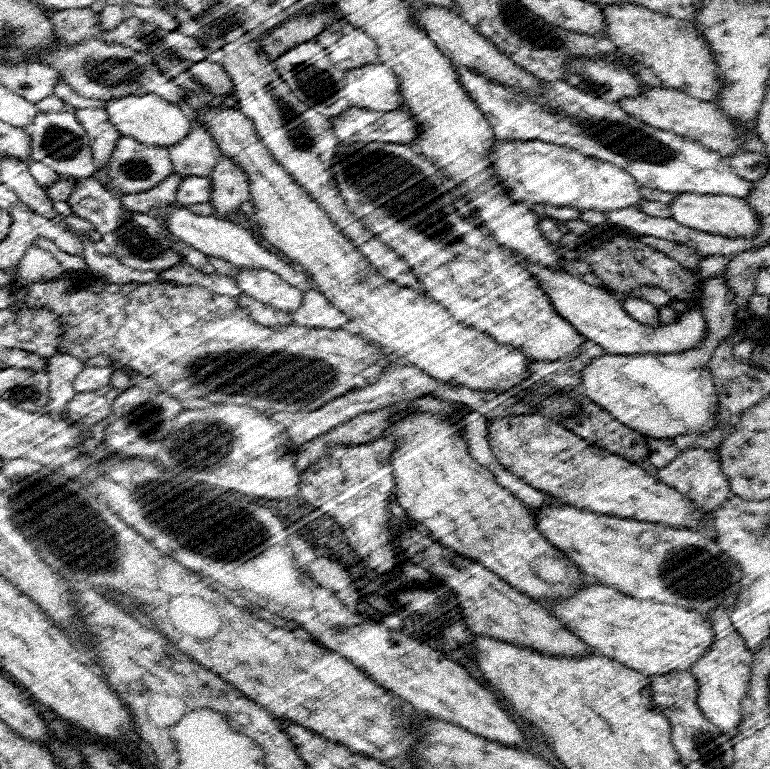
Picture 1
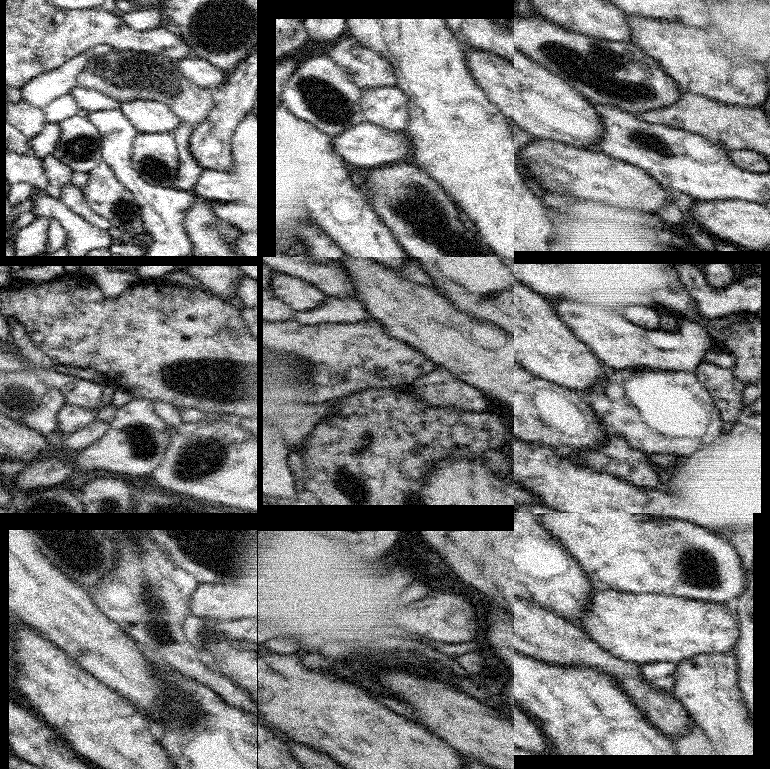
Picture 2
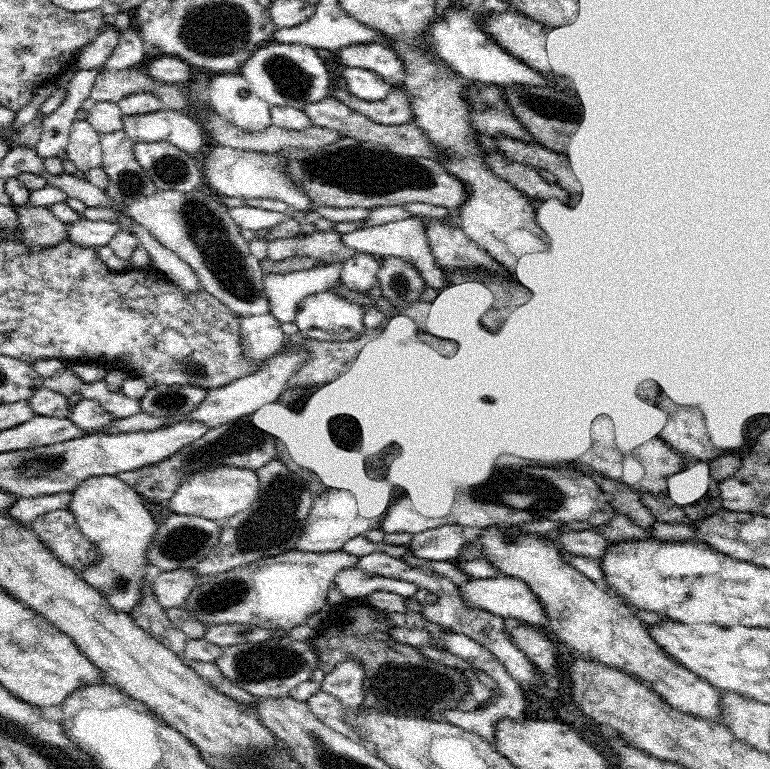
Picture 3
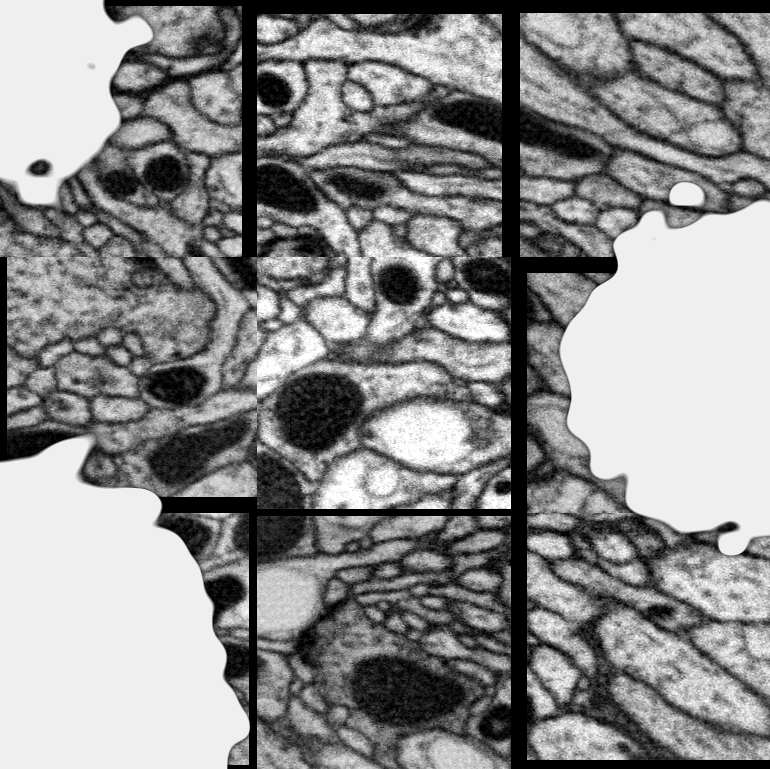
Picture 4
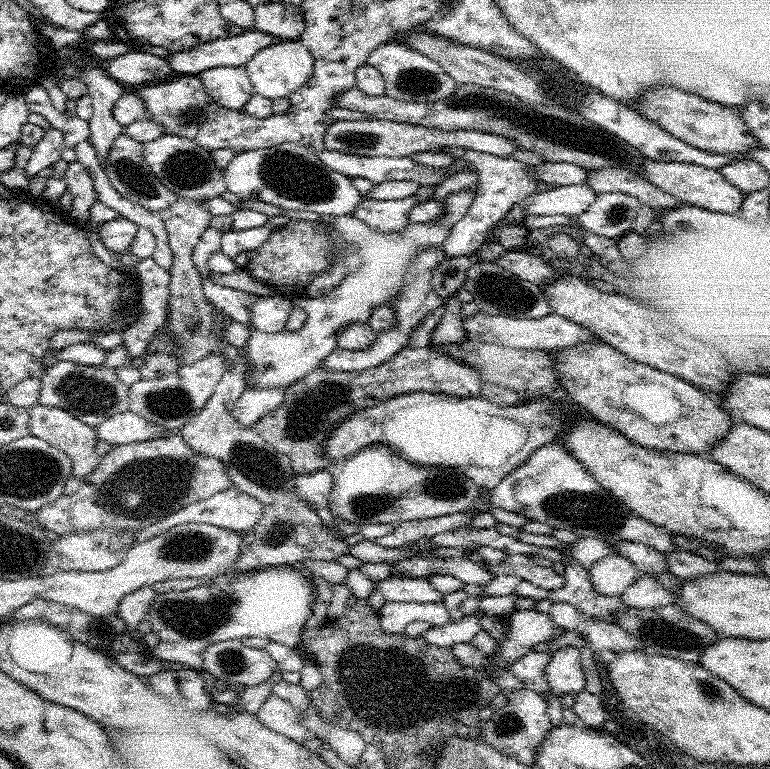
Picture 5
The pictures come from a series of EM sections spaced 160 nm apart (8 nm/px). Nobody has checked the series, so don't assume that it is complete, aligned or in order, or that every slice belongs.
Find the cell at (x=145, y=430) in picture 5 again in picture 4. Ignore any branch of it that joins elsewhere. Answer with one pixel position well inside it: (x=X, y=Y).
(x=106, y=410)

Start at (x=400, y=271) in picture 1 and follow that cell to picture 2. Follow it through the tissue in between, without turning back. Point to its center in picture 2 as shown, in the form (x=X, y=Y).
(x=341, y=211)

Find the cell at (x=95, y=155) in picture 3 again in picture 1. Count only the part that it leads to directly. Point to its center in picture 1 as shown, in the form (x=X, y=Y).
(x=58, y=139)

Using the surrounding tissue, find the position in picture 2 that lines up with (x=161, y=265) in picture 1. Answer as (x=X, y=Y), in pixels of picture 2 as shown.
(x=161, y=274)

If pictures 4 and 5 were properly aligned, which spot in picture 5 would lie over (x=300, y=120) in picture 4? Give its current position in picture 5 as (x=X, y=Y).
(x=312, y=106)

